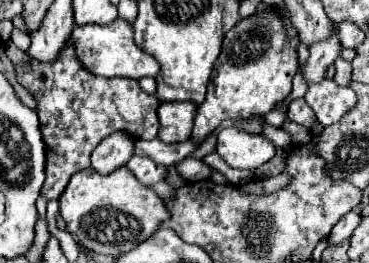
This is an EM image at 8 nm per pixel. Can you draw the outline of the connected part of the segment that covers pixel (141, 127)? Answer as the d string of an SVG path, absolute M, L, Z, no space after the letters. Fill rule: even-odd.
M68 42L68 46L64 48L64 54L60 56L60 62L54 64L40 64L40 62L32 62L30 66L16 66L16 74L18 74L18 82L34 96L36 100L36 114L40 120L40 132L42 138L46 142L46 180L42 186L42 194L50 200L58 200L64 190L64 186L68 184L68 178L72 178L72 174L84 170L90 166L90 154L92 150L100 144L100 140L104 140L106 136L110 136L112 132L128 132L134 138L144 138L144 140L152 140L158 134L158 116L156 116L156 108L158 108L158 98L146 94L136 80L130 78L100 78L94 74L88 74L84 70L84 66L80 66L80 62L76 62L76 52L72 50L72 44Z

